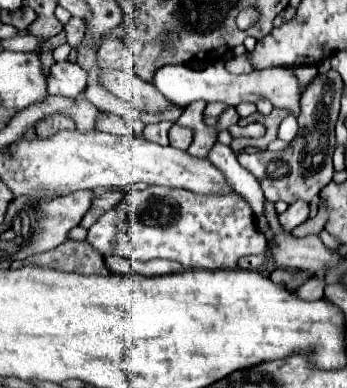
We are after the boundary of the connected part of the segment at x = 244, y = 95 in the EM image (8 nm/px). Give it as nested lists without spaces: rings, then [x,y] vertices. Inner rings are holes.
[[[214,62],[206,66],[204,70],[190,70],[184,64],[168,64],[156,70],[152,84],[158,88],[160,94],[164,94],[170,102],[186,108],[194,100],[204,102],[224,102],[226,106],[238,106],[240,102],[256,102],[260,98],[268,98],[274,108],[288,108],[292,115],[300,114],[300,86],[296,76],[286,68],[266,68],[266,70],[254,70],[246,76],[234,76],[228,74],[222,62]]]

